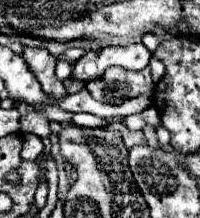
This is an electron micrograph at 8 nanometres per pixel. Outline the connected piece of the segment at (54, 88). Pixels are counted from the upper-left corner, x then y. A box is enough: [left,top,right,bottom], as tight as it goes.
[23,47,67,99]

